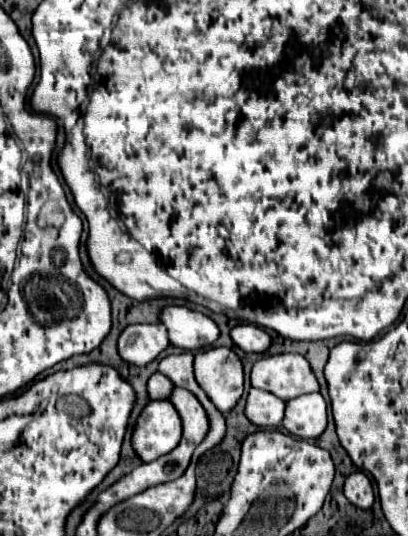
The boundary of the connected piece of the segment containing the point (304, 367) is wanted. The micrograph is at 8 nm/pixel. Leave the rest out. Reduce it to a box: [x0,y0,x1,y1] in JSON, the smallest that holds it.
[251,353,319,401]

